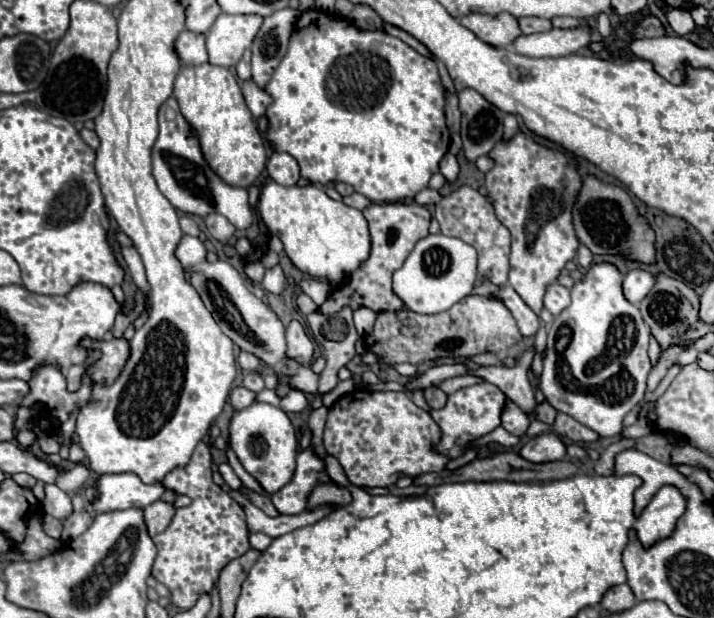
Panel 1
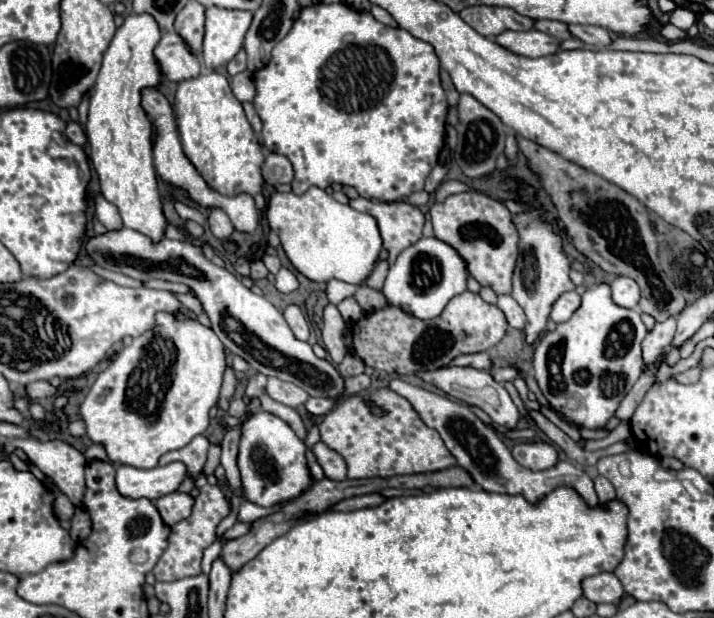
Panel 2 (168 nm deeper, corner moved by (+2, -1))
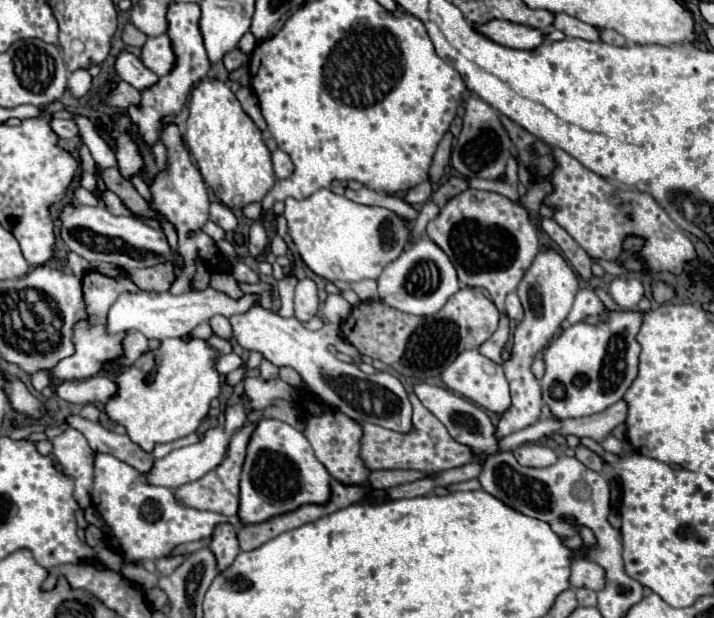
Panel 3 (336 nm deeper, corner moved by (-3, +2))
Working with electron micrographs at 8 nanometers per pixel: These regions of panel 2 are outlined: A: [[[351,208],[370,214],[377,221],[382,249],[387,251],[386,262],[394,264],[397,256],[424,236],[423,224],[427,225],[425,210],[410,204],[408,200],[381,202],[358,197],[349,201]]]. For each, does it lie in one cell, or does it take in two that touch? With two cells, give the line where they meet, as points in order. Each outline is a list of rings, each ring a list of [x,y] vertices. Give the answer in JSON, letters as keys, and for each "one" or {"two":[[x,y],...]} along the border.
{"A":"one"}

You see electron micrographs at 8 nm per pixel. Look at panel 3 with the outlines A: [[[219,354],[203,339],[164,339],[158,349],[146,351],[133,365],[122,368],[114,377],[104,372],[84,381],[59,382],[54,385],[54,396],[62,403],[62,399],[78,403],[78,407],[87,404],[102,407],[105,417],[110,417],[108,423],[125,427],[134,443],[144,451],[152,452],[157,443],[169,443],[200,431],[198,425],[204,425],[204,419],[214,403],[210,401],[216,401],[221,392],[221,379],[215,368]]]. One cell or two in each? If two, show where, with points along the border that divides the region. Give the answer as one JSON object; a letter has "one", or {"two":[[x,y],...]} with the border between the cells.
{"A":{"two":[[114,377],[117,390],[112,398],[101,406]]}}

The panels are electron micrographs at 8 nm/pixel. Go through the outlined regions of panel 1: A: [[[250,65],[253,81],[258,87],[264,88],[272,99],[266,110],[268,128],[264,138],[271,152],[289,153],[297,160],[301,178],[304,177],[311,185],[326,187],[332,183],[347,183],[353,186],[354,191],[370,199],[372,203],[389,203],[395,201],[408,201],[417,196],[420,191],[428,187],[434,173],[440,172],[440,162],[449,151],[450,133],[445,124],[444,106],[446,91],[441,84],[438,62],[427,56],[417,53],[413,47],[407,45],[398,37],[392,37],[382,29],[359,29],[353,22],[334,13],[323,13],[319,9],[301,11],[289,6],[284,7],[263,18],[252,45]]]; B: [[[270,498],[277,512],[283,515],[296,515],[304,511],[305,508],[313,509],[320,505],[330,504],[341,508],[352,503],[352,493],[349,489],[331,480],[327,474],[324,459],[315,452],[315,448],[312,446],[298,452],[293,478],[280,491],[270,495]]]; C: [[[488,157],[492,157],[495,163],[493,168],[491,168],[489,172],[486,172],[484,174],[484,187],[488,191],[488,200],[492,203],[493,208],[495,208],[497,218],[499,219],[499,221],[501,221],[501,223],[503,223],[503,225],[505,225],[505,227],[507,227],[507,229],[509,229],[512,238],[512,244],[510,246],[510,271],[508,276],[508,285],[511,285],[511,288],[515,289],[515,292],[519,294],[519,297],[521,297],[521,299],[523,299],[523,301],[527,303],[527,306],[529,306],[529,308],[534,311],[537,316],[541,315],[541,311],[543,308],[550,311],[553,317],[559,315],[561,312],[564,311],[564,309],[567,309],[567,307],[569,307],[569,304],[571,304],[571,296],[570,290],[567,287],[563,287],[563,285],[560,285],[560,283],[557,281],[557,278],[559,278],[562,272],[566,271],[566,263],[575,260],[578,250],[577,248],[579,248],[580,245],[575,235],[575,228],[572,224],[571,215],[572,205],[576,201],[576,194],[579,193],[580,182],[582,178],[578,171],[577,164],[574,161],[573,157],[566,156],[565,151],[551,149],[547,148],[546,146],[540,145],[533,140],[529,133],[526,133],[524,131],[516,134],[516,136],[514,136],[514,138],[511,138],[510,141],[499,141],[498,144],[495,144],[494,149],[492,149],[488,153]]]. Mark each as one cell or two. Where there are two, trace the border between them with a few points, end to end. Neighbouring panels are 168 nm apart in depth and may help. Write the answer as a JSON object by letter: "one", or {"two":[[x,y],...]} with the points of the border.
{"A":{"two":[[302,11],[297,17],[290,33],[286,52],[278,62],[264,88]]},"B":{"two":[[334,483],[320,482],[309,493],[307,499],[308,507]]},"C":{"two":[[557,282],[552,283],[546,289],[543,295],[544,307]]}}

